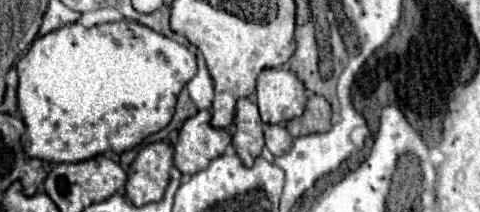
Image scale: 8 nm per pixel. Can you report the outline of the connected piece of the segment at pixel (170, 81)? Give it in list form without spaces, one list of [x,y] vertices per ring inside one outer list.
[[[123,18],[119,22],[107,22],[107,24],[99,24],[99,26],[91,26],[91,28],[85,28],[83,24],[75,22],[75,24],[67,24],[59,30],[53,30],[45,36],[37,38],[31,44],[29,52],[17,62],[17,74],[19,74],[17,104],[19,104],[21,116],[23,116],[23,122],[25,122],[25,128],[27,128],[23,138],[21,138],[25,152],[31,158],[39,158],[39,160],[47,160],[47,162],[83,162],[83,160],[89,160],[89,158],[103,154],[103,152],[109,152],[109,150],[115,152],[115,154],[127,152],[127,150],[135,148],[143,138],[147,138],[147,136],[159,132],[161,128],[165,128],[173,118],[173,110],[175,110],[179,92],[197,74],[197,60],[195,60],[195,54],[189,48],[185,48],[183,44],[179,44],[179,42],[139,24],[137,20]]]

